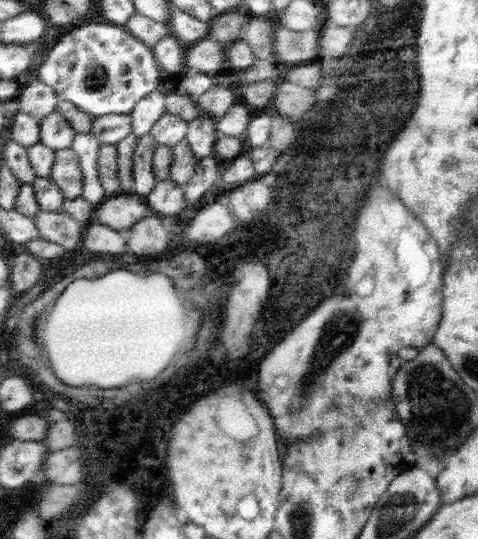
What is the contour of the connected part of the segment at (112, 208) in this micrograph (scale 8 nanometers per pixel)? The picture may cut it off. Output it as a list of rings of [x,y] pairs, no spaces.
[[[129,192],[119,193],[105,199],[96,206],[94,217],[119,232],[130,231],[132,226],[150,213],[149,206],[140,195]]]

